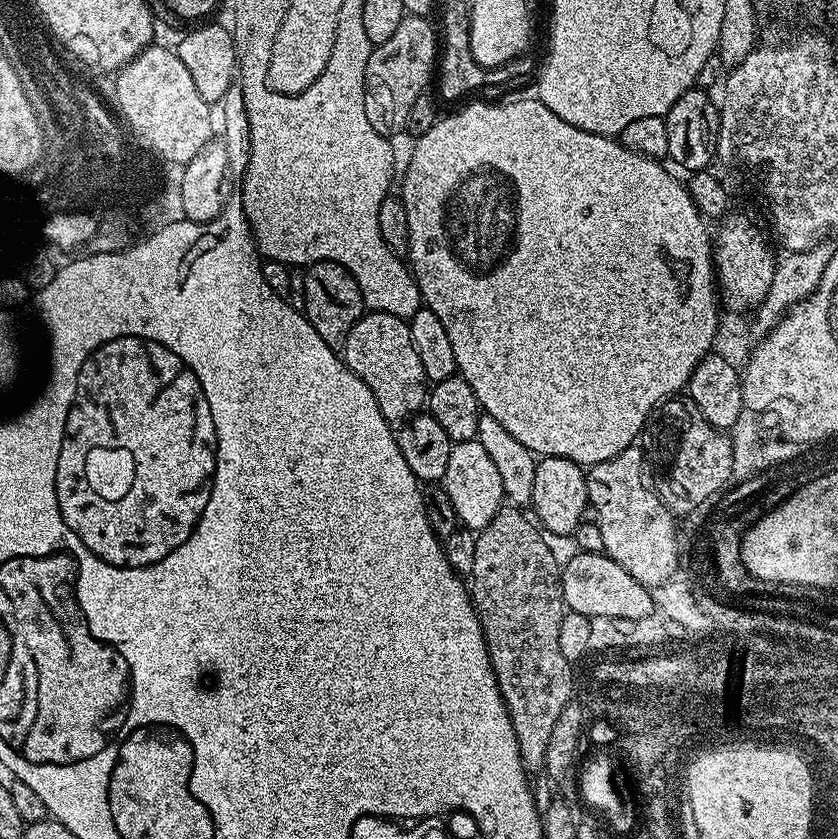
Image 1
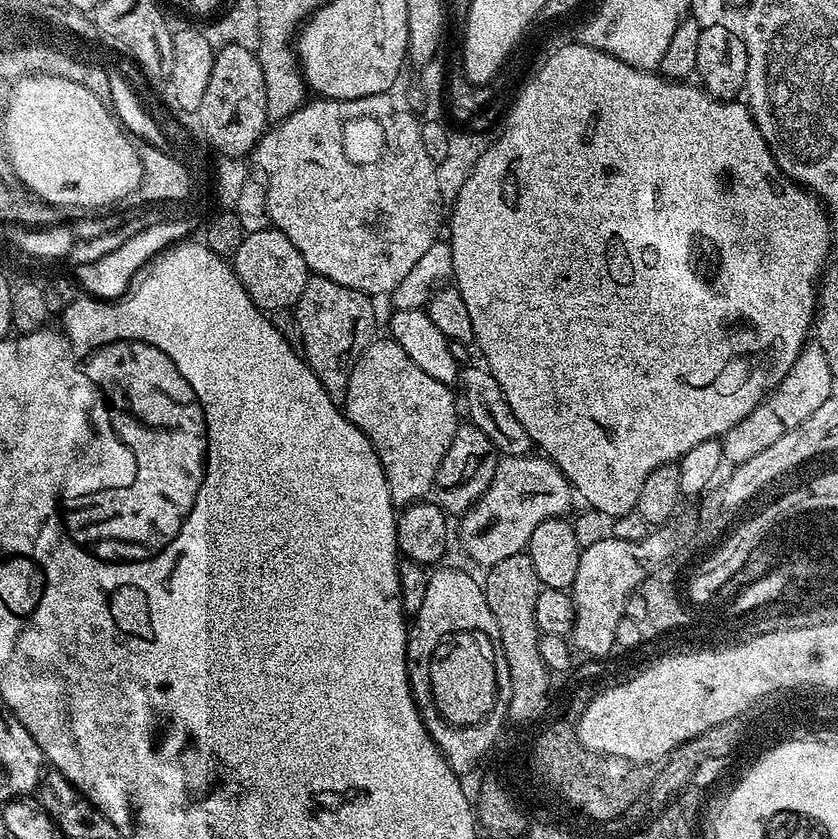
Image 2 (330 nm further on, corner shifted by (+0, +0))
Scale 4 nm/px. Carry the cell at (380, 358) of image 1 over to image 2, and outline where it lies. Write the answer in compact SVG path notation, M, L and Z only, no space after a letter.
M391 338L373 339L367 344L354 362L348 389L342 401L344 415L370 438L374 450L378 454L378 462L382 462L382 470L386 474L388 489L392 495L392 502L397 506L411 506L423 501L429 491L433 491L438 474L438 466L446 450L450 448L450 442L458 427L456 420L456 408L458 412L458 400L452 397L453 389L447 384L430 378L425 374L398 342Z

